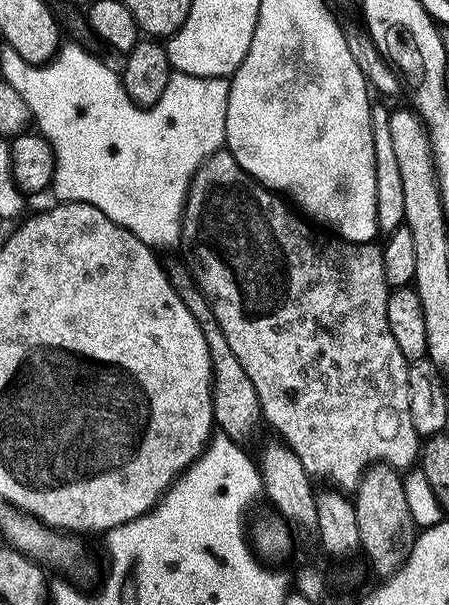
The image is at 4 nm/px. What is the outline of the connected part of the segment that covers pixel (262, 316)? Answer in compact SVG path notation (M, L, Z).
M220 150L199 167L193 178L187 195L187 208L183 212L183 234L186 243L191 243L191 248L203 267L201 288L210 301L211 310L228 339L230 349L256 386L266 423L271 423L279 431L278 439L291 448L297 458L301 458L301 466L305 466L311 477L316 481L328 480L351 494L358 489L363 473L368 468L374 468L376 464L387 464L396 470L411 470L420 463L421 437L413 426L413 415L410 413L412 365L405 354L401 354L401 346L397 346L397 341L393 339L393 330L389 330L389 298L392 289L387 287L382 247L378 243L348 244L346 240L331 238L322 248L315 241L316 229L302 215L291 216L290 211L292 209L284 197L255 183L245 174L245 170L241 170L241 166L237 166L237 158L233 158L226 150Z

